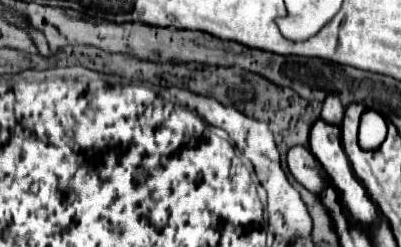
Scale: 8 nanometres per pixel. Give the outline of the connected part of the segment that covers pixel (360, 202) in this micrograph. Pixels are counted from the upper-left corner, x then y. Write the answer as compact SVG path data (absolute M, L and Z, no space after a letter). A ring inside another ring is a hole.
M318 120L314 126L312 126L312 132L310 132L310 152L316 156L316 160L322 164L324 172L328 174L330 182L340 190L340 196L342 196L342 202L350 214L350 218L364 226L366 230L372 230L376 226L376 214L378 214L378 206L370 200L366 188L360 184L360 180L352 174L352 168L348 164L348 158L344 154L344 148L340 144L340 128L334 126L334 124L326 124L324 120Z

